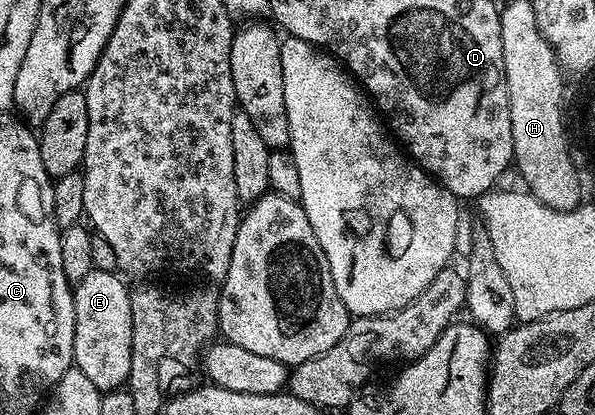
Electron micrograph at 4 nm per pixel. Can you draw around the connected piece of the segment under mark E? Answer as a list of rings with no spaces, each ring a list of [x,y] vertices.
[[[93,269],[79,283],[73,284],[74,292],[74,366],[80,369],[80,373],[84,373],[84,377],[88,377],[88,381],[92,381],[92,385],[96,385],[96,389],[103,393],[107,391],[119,390],[129,380],[130,370],[132,369],[132,301],[130,300],[131,288],[122,284],[123,276],[114,271],[97,271]]]

